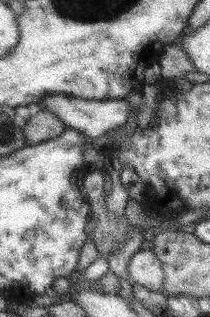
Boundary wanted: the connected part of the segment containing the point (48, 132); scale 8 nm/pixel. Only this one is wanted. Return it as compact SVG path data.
M46 108L34 109L32 116L22 126L28 145L35 145L59 137L66 125Z

